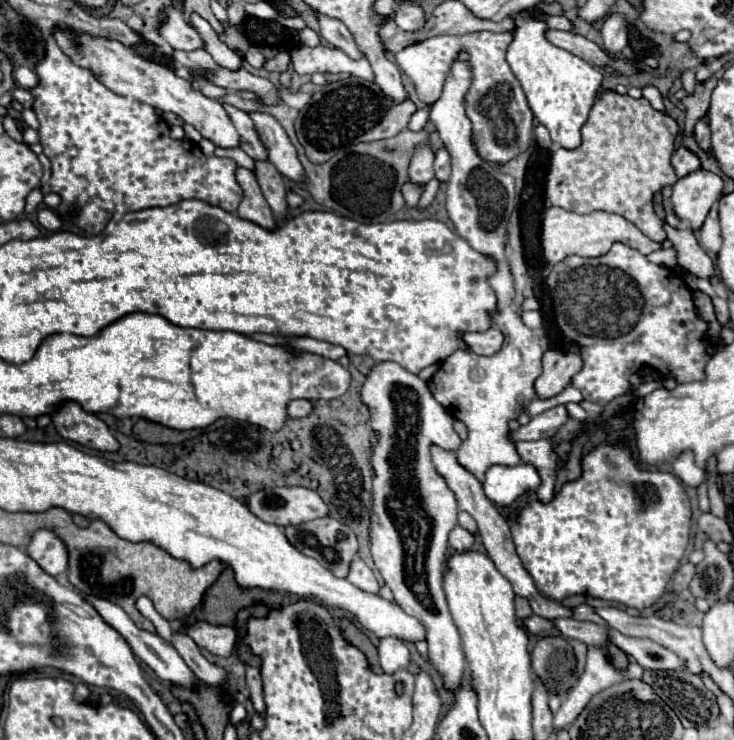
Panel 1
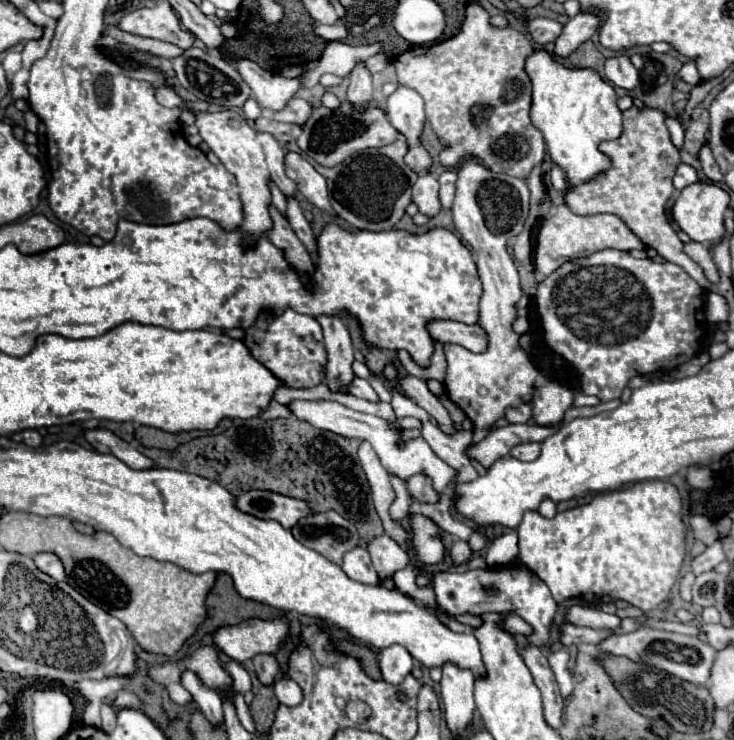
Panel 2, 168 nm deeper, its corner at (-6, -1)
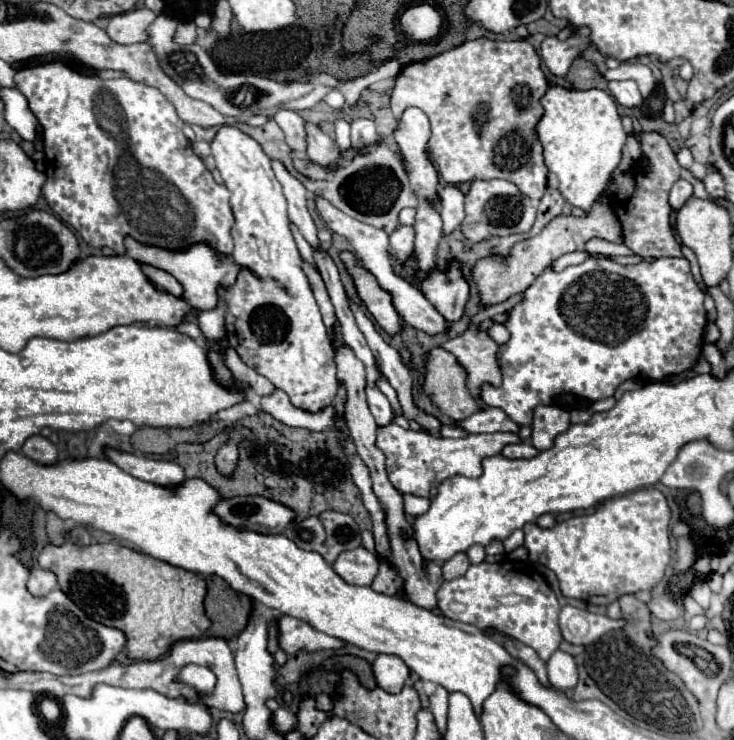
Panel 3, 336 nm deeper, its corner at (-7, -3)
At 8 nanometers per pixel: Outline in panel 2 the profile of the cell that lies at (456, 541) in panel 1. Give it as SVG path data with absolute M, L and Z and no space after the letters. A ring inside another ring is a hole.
M456 539L454 545L452 545L452 549L450 549L450 559L452 559L452 563L454 563L454 565L460 565L460 563L466 563L470 557L472 557L472 551L470 551L468 543Z

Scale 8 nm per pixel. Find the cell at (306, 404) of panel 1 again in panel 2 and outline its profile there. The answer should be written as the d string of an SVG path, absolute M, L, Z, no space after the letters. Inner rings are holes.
M270 401L268 407L260 411L258 417L262 417L262 419L276 419L276 417L290 417L290 415L292 413L288 413L288 407L286 405L280 405L276 401Z

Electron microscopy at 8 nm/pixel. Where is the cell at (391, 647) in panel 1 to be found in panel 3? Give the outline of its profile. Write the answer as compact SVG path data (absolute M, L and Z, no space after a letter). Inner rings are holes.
M379 655L373 663L377 685L387 693L399 693L409 681L409 667L397 655Z

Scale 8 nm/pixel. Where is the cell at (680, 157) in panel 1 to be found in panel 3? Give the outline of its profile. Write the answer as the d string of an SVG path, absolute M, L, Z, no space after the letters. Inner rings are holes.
M679 179L677 183L673 183L671 193L669 193L669 205L673 209L681 209L683 203L693 195L693 185L685 179Z

